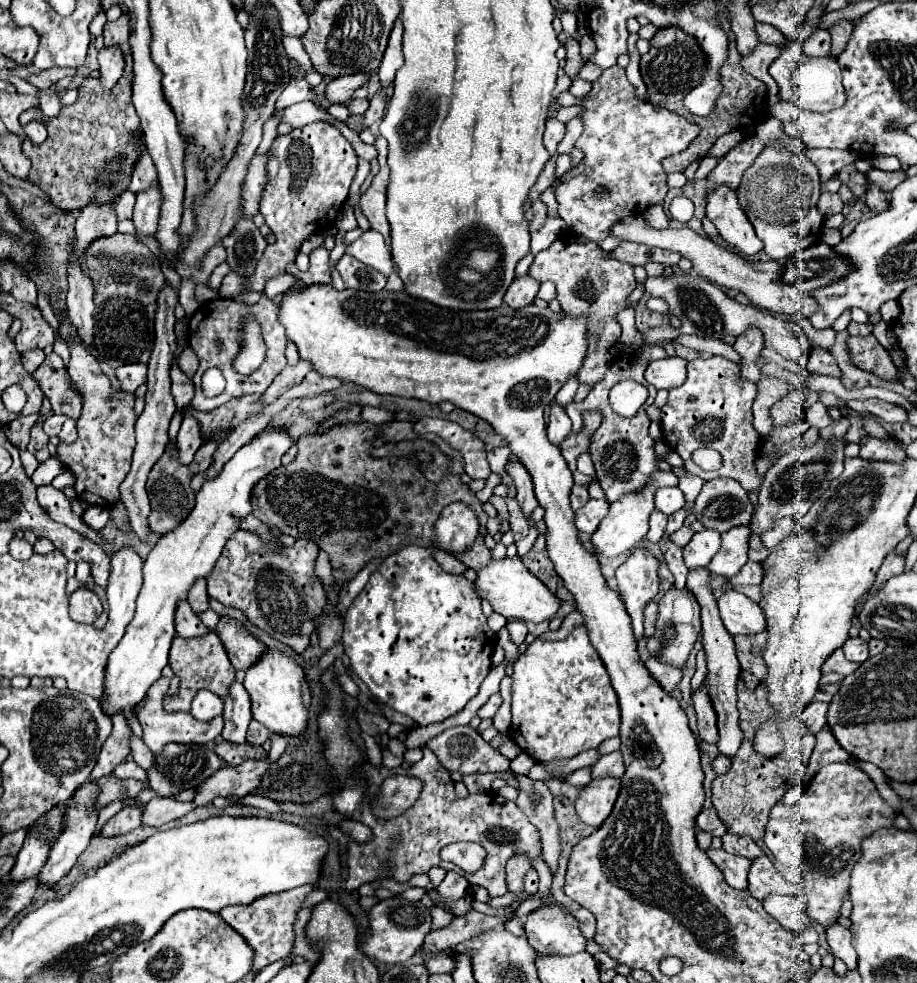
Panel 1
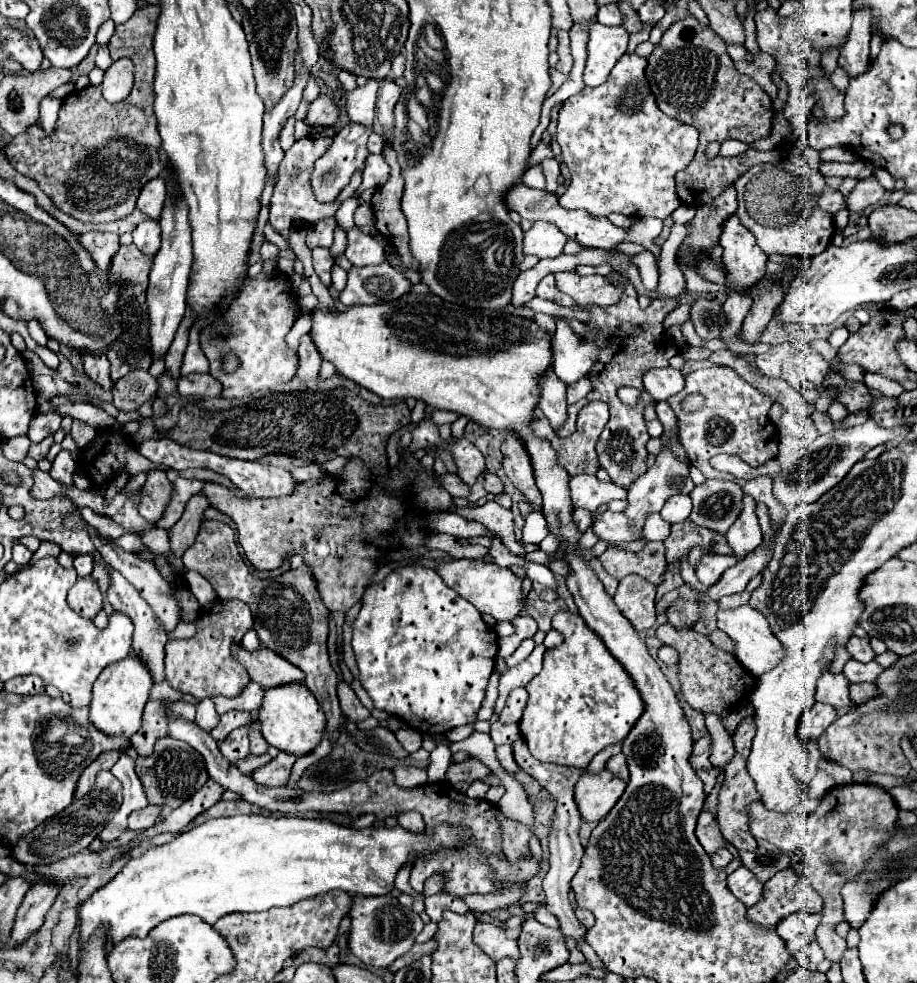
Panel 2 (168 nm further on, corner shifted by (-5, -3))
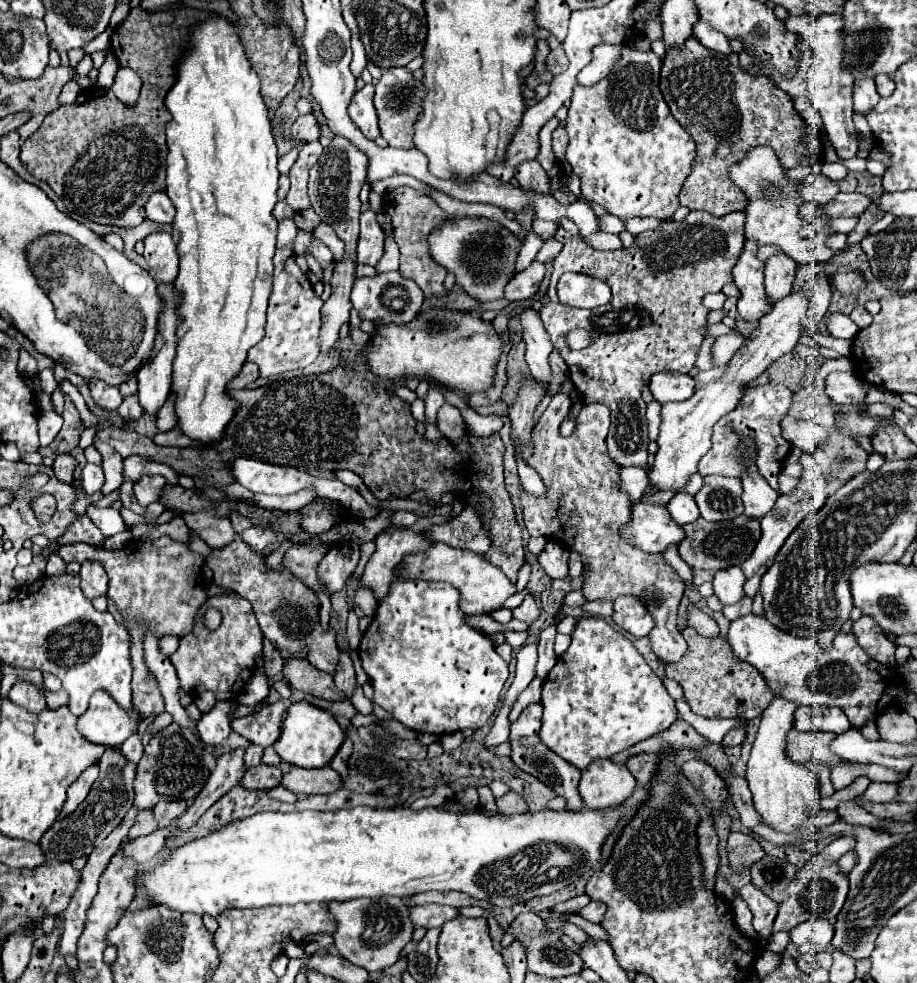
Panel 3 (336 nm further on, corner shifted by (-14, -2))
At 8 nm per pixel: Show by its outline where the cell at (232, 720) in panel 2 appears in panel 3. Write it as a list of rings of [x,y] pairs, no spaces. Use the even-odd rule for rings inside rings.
[[[278,701],[270,707],[260,709],[256,715],[248,715],[232,721],[232,729],[256,745],[268,747],[278,741],[286,711],[288,711],[288,705],[284,701]]]

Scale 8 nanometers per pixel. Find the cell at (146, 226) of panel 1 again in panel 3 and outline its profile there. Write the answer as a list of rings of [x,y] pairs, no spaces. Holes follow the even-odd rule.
[[[152,233],[144,239],[144,259],[156,281],[170,285],[178,275],[178,253],[170,233]]]

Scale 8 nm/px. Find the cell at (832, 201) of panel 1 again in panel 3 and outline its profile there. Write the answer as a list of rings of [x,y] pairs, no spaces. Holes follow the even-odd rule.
[[[820,173],[808,175],[798,187],[798,195],[810,203],[828,203],[828,201],[832,201],[832,197],[836,197],[838,191],[840,191],[838,185],[826,177],[822,177]]]

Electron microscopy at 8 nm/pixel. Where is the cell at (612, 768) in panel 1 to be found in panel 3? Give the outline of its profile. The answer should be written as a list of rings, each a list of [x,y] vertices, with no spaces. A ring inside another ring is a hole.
[[[648,753],[636,755],[636,757],[632,757],[632,759],[626,761],[626,767],[630,769],[630,773],[638,781],[638,785],[650,783],[654,779],[656,771],[658,771],[658,765],[660,765],[660,757],[648,755]]]

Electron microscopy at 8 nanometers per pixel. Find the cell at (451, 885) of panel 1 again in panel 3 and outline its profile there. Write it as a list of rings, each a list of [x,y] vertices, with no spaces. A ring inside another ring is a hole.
[[[420,905],[410,907],[410,919],[414,929],[430,929],[430,927],[442,927],[446,921],[458,917],[458,909],[448,905]]]

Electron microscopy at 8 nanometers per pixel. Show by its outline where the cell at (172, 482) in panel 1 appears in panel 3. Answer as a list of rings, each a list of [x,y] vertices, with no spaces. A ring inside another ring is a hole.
[[[142,475],[138,481],[134,481],[134,495],[142,507],[148,507],[158,499],[158,489],[162,489],[162,483],[166,479],[162,475]]]

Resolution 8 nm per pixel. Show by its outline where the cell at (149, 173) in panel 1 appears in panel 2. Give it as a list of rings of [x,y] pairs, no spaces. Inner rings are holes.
[[[153,178],[149,180],[141,194],[139,194],[139,200],[137,200],[137,208],[141,212],[145,212],[149,218],[153,220],[159,220],[159,214],[161,214],[161,208],[163,208],[163,202],[165,202],[165,182],[163,178]]]

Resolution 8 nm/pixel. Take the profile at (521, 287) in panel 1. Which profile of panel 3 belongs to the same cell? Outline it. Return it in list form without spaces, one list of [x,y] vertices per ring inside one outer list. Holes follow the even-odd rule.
[[[532,261],[528,269],[524,269],[522,273],[518,273],[514,277],[514,281],[510,281],[506,285],[506,291],[504,291],[504,297],[508,301],[522,301],[522,299],[530,299],[532,295],[536,295],[538,291],[538,285],[542,281],[546,273],[546,267],[544,263],[538,263],[538,261]]]

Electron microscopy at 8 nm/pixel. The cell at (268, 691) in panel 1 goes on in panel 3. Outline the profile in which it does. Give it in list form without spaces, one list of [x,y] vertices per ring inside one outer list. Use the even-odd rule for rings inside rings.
[[[302,701],[302,703],[294,703],[288,707],[286,721],[282,727],[282,737],[276,741],[274,749],[280,755],[280,759],[290,765],[304,767],[304,769],[320,769],[324,765],[330,765],[332,757],[336,755],[344,739],[346,739],[346,733],[336,723],[332,713]]]

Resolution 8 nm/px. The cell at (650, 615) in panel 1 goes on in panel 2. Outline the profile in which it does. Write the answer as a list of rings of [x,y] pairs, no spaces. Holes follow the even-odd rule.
[[[667,622],[657,628],[657,638],[675,648],[681,656],[679,662],[679,680],[681,680],[681,692],[685,700],[701,712],[717,712],[721,714],[723,710],[737,706],[753,688],[755,688],[755,678],[737,662],[729,652],[719,650],[709,642],[705,634],[699,634],[695,630],[673,630]]]

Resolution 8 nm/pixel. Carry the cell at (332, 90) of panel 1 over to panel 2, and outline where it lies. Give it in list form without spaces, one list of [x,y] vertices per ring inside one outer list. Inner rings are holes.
[[[321,94],[311,102],[309,114],[305,118],[311,126],[333,126],[339,120],[339,102],[331,94]]]

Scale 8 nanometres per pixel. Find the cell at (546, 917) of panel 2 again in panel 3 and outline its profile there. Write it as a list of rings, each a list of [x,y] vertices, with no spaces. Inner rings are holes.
[[[574,923],[566,925],[566,935],[576,943],[576,947],[578,947],[578,949],[582,949],[582,947],[588,943],[588,941],[586,941],[586,939],[588,939],[588,935],[586,935],[578,925],[574,925]]]

